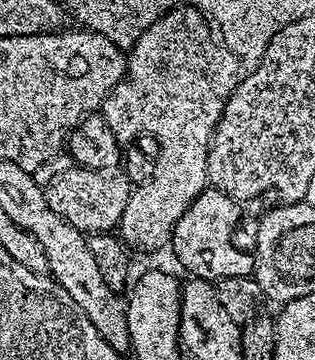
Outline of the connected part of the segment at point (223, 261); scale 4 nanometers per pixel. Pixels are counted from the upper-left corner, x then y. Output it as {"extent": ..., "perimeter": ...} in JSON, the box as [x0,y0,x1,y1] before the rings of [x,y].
{"extent":[169,187,254,283],"perimeter":[[[207,187],[181,215],[174,227],[169,244],[174,247],[178,261],[190,272],[189,276],[211,283],[224,277],[249,277],[254,272],[254,253],[245,253],[234,242],[234,228],[238,225],[239,202],[218,189]]]}

